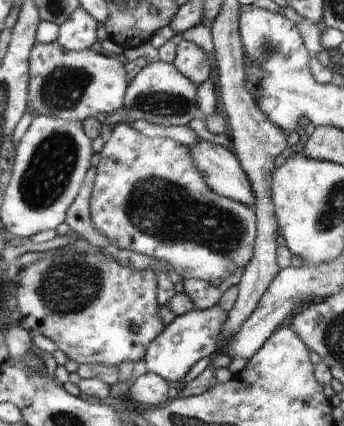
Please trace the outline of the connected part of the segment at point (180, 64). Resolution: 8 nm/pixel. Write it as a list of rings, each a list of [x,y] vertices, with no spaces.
[[[182,40],[176,46],[174,67],[187,77],[194,85],[199,86],[210,78],[210,61],[202,47],[188,40]]]

